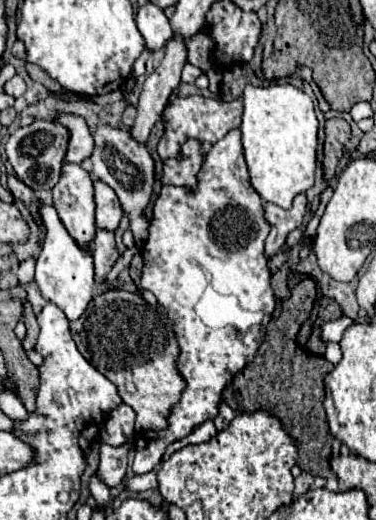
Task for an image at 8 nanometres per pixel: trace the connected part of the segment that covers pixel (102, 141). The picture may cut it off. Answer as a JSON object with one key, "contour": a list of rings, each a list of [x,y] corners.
{"contour":[[[99,125],[93,131],[93,139],[95,139],[95,149],[91,153],[91,173],[95,179],[101,179],[103,183],[107,183],[119,197],[123,211],[129,213],[131,223],[129,229],[135,235],[135,245],[137,249],[143,247],[143,241],[147,237],[147,227],[149,221],[145,219],[143,211],[149,203],[151,191],[153,191],[153,175],[155,175],[155,163],[145,147],[145,143],[139,143],[131,137],[131,133],[127,129],[119,129],[119,127],[111,127],[111,125]]]}

